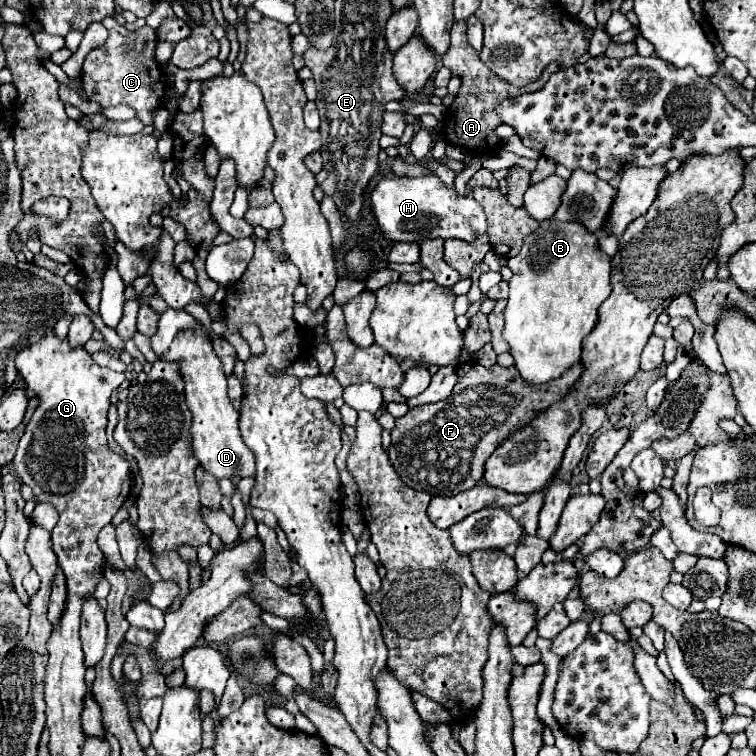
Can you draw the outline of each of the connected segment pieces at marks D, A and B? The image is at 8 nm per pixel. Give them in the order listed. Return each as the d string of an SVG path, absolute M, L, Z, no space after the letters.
M180 332L164 360L180 360L186 382L186 404L194 416L190 428L192 452L200 460L202 468L216 480L256 476L256 460L240 436L238 412L226 396L226 374L212 350L212 340L208 340L204 332Z
M464 20L452 24L452 46L450 46L448 54L442 57L442 63L451 70L452 74L459 75L462 80L452 106L446 110L446 118L444 118L446 142L466 148L466 150L476 150L476 152L486 152L488 148L498 146L500 140L494 136L494 128L500 124L500 118L494 114L496 100L502 100L504 96L524 94L524 90L514 84L510 86L502 78L498 80L498 76L492 74L492 70L484 66L484 62L478 58L478 52L466 40L466 22Z
M546 220L542 226L526 236L518 256L508 260L512 270L510 296L504 310L502 338L510 346L514 366L528 384L546 384L560 378L582 360L582 340L594 330L598 322L598 306L610 296L610 258L598 250L598 240L582 224Z

